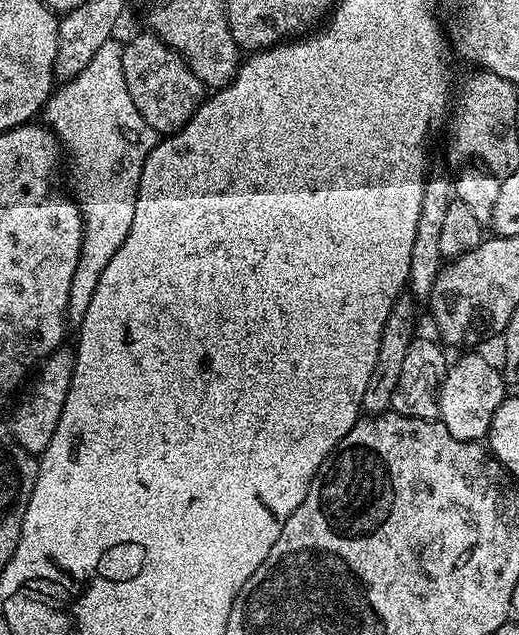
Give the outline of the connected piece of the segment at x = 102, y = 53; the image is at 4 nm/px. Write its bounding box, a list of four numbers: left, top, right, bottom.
[45,41,161,323]

